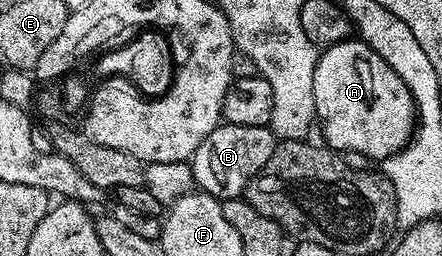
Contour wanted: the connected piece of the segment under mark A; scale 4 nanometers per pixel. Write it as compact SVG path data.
M359 38L343 40L334 46L323 49L323 51L319 53L319 60L314 70L313 92L314 106L316 107L315 119L318 121L318 128L320 126L321 130L324 131L323 143L337 153L349 154L348 152L357 152L360 156L369 156L370 159L376 160L376 162L383 162L388 156L393 156L396 152L401 152L401 150L413 139L418 123L416 119L416 103L412 100L412 95L406 86L406 82L402 82L402 78L398 78L398 74L394 74L392 67L388 65L371 46L365 44L364 41Z

